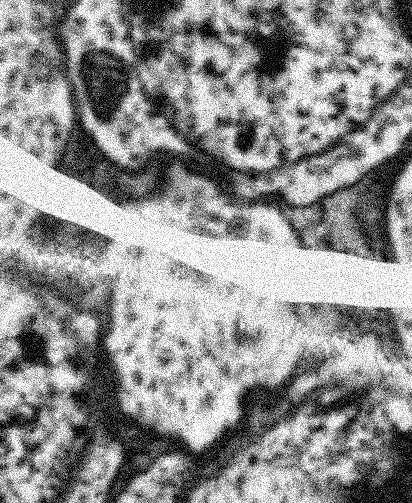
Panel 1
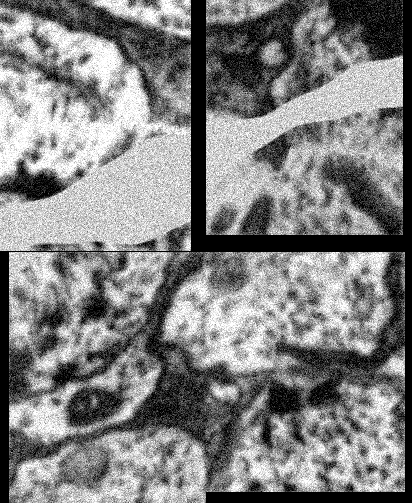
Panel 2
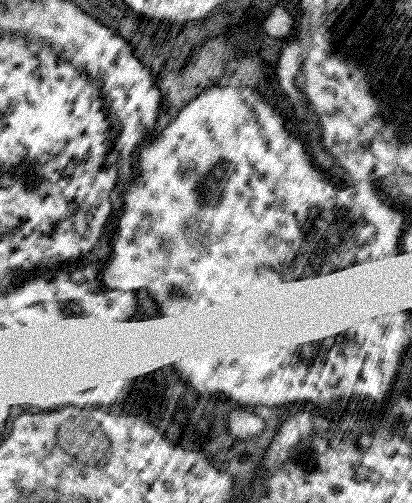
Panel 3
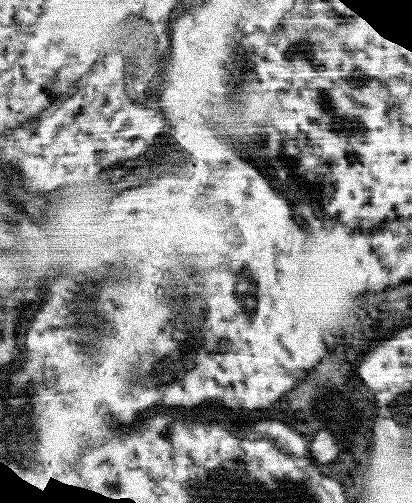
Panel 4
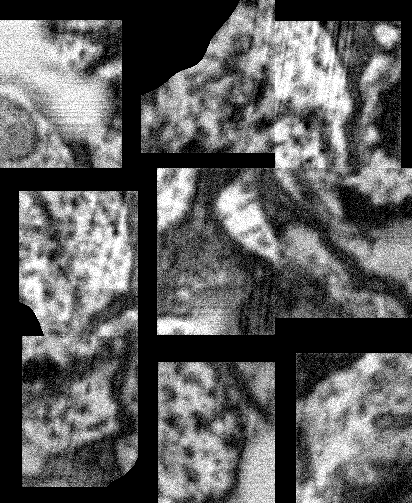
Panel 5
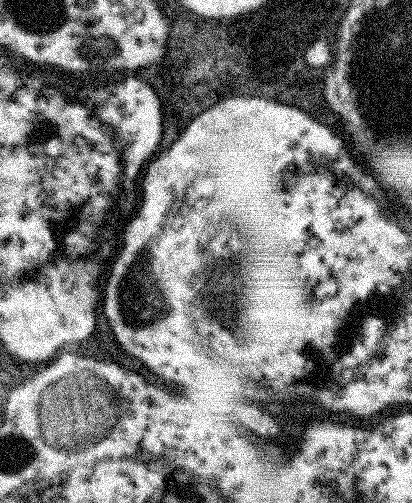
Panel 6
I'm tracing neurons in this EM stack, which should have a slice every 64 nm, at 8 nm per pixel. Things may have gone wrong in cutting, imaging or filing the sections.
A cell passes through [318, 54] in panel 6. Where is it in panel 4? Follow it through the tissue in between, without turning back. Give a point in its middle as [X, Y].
[322, 448]

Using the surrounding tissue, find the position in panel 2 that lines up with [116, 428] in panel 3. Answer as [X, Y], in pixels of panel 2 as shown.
[125, 437]

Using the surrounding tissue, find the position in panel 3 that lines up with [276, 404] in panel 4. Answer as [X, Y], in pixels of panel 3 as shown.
[275, 89]

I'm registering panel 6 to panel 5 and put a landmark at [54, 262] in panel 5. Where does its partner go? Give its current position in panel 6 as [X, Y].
[183, 495]

